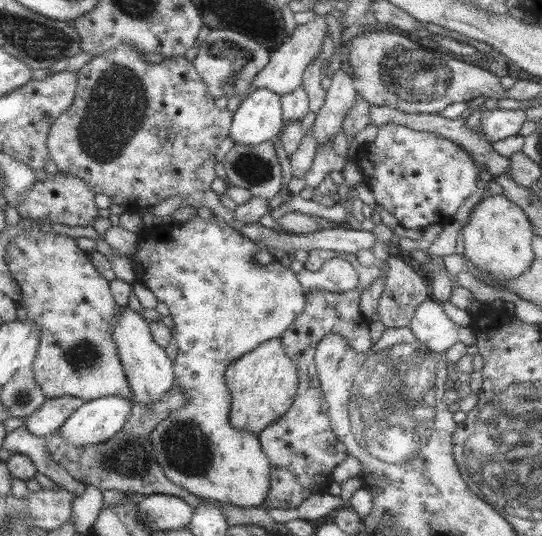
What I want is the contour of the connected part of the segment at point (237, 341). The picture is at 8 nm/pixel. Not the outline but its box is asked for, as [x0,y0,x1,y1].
[128,215,305,508]

